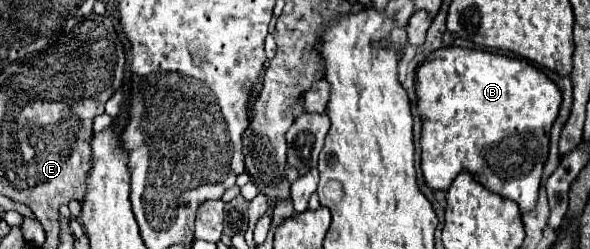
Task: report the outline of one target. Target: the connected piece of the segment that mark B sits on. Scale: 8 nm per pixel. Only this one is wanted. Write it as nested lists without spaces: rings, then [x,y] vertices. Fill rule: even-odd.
[[[441,48],[437,50],[431,60],[425,60],[419,70],[417,70],[417,114],[421,116],[423,128],[421,128],[421,170],[423,170],[423,178],[425,184],[433,190],[447,190],[451,186],[451,182],[455,180],[457,174],[461,172],[469,172],[473,174],[487,190],[509,198],[513,202],[519,204],[521,212],[529,212],[535,208],[537,204],[537,192],[539,192],[539,184],[541,184],[541,174],[543,174],[543,166],[547,162],[547,152],[549,152],[549,130],[559,114],[559,106],[561,106],[561,92],[559,88],[547,78],[547,74],[543,74],[541,70],[537,70],[535,66],[531,66],[527,60],[519,60],[519,58],[511,58],[511,56],[503,56],[503,54],[493,54],[493,52],[483,52],[483,50],[463,50],[463,48]]]

